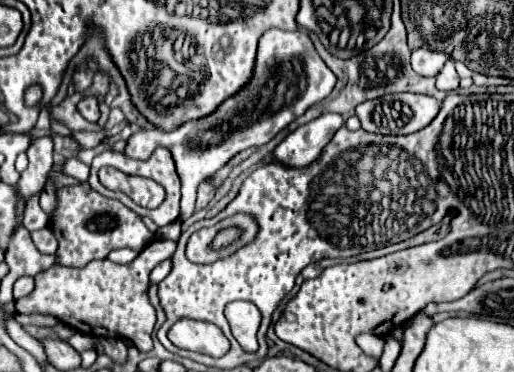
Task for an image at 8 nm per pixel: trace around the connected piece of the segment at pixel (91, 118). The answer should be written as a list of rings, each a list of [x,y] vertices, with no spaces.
[[[86,94],[78,104],[78,110],[88,122],[96,122],[100,118],[98,98]]]

